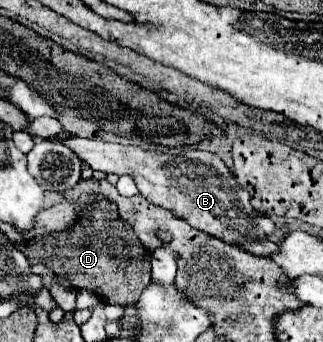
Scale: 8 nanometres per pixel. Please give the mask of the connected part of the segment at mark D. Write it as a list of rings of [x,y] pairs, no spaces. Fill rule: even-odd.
[[[80,180],[78,186],[64,192],[64,198],[82,204],[80,218],[64,232],[18,244],[20,250],[28,256],[32,266],[48,266],[56,276],[64,276],[74,288],[88,288],[106,304],[134,306],[138,294],[150,284],[150,252],[140,244],[130,224],[120,218],[116,204],[106,196],[100,196],[98,180]],[[90,196],[96,196],[96,202],[88,202]]]

